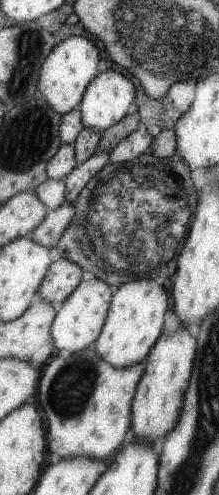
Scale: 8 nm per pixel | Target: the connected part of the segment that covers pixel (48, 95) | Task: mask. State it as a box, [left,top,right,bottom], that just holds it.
[38,36,100,145]

